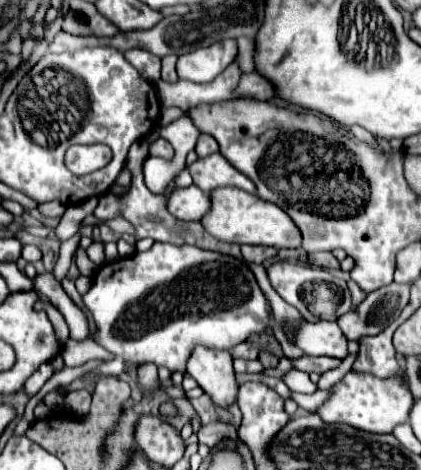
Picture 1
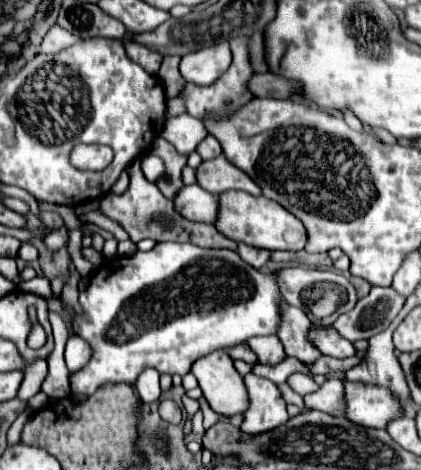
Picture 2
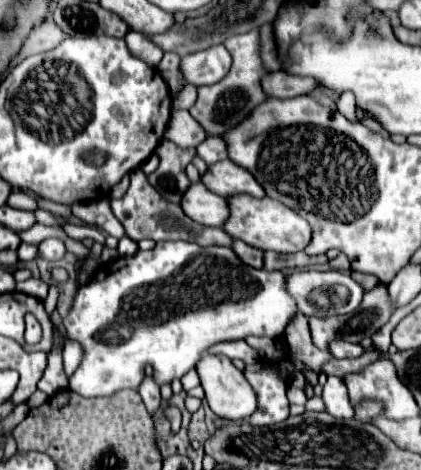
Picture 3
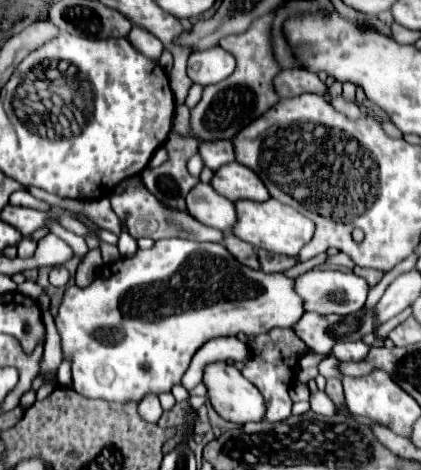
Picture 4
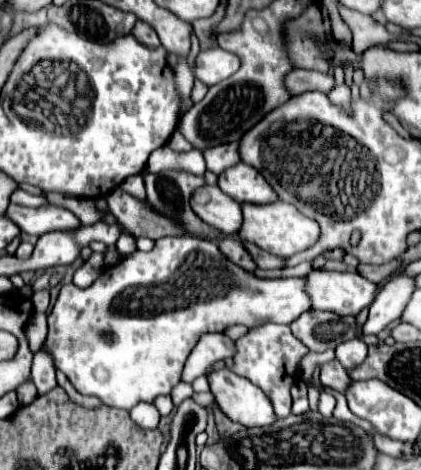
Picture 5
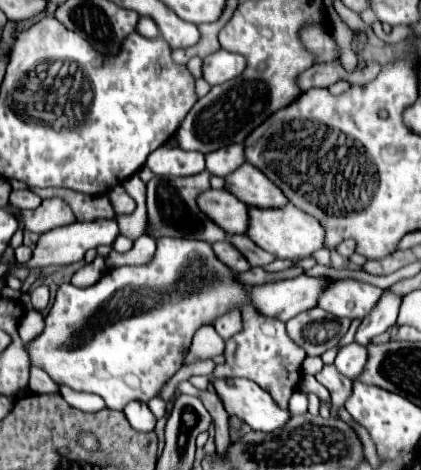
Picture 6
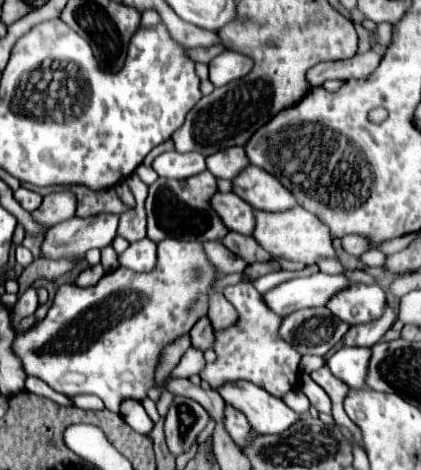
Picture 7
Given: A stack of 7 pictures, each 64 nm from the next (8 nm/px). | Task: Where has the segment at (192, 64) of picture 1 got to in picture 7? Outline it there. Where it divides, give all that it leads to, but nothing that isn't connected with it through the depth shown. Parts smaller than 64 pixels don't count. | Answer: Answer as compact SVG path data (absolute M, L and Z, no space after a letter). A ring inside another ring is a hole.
M224 50L208 64L208 78L214 86L224 86L232 80L246 76L252 68L252 60L244 54Z

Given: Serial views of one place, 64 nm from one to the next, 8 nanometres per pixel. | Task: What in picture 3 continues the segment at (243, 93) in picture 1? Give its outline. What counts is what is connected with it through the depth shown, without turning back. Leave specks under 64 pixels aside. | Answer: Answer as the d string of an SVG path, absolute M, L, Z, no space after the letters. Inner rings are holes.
M282 70L270 72L268 76L264 76L264 80L260 84L262 84L266 96L270 96L270 98L296 98L296 96L308 94L316 88L312 78L292 76Z

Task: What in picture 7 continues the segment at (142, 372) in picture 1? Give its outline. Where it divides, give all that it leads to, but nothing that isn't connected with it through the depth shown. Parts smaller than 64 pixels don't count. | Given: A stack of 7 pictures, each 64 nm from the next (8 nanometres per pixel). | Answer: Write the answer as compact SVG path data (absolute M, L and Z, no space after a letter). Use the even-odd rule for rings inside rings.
M124 400L120 406L120 416L138 432L138 434L150 434L154 422L146 414L144 406L138 400Z

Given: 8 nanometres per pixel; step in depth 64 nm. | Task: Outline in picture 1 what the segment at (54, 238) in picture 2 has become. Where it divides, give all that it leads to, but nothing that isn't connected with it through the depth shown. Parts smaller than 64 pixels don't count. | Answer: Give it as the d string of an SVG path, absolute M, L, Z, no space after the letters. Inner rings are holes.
M97 197L89 198L78 204L70 204L70 206L66 208L62 220L60 220L60 224L58 224L58 228L55 228L60 241L63 242L74 236L79 231L81 222L85 217L93 214L97 205Z

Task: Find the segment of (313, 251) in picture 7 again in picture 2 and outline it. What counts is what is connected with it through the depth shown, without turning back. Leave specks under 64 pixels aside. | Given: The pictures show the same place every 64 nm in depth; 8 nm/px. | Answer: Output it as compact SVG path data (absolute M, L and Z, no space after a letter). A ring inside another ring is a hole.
M222 192L220 196L220 216L216 220L216 230L234 242L244 242L248 246L266 250L302 250L306 244L304 224L292 216L278 202L264 196L248 196L248 192Z

